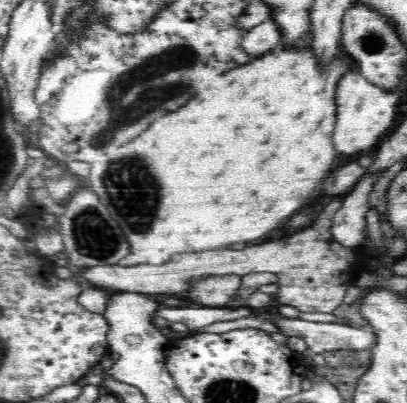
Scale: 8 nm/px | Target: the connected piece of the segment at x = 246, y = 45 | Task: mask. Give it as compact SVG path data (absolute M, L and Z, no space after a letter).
M269 18L259 26L246 31L242 37L241 46L242 50L254 59L280 47L280 40L279 26Z

